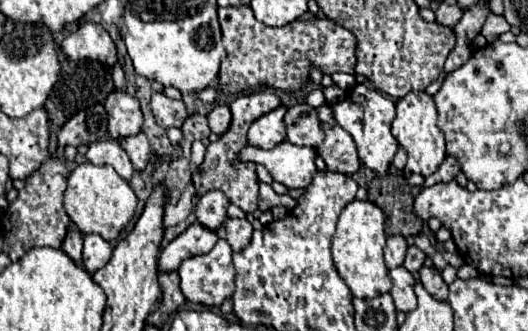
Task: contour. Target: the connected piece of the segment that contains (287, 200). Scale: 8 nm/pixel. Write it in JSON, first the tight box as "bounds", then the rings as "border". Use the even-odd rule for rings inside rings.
{"bounds":[258,183,296,211],"border":[[[260,183],[260,201],[258,201],[260,211],[270,211],[270,209],[276,207],[276,205],[284,205],[284,207],[292,209],[294,203],[296,203],[296,201],[294,201],[290,195],[276,195],[270,185]]]}

